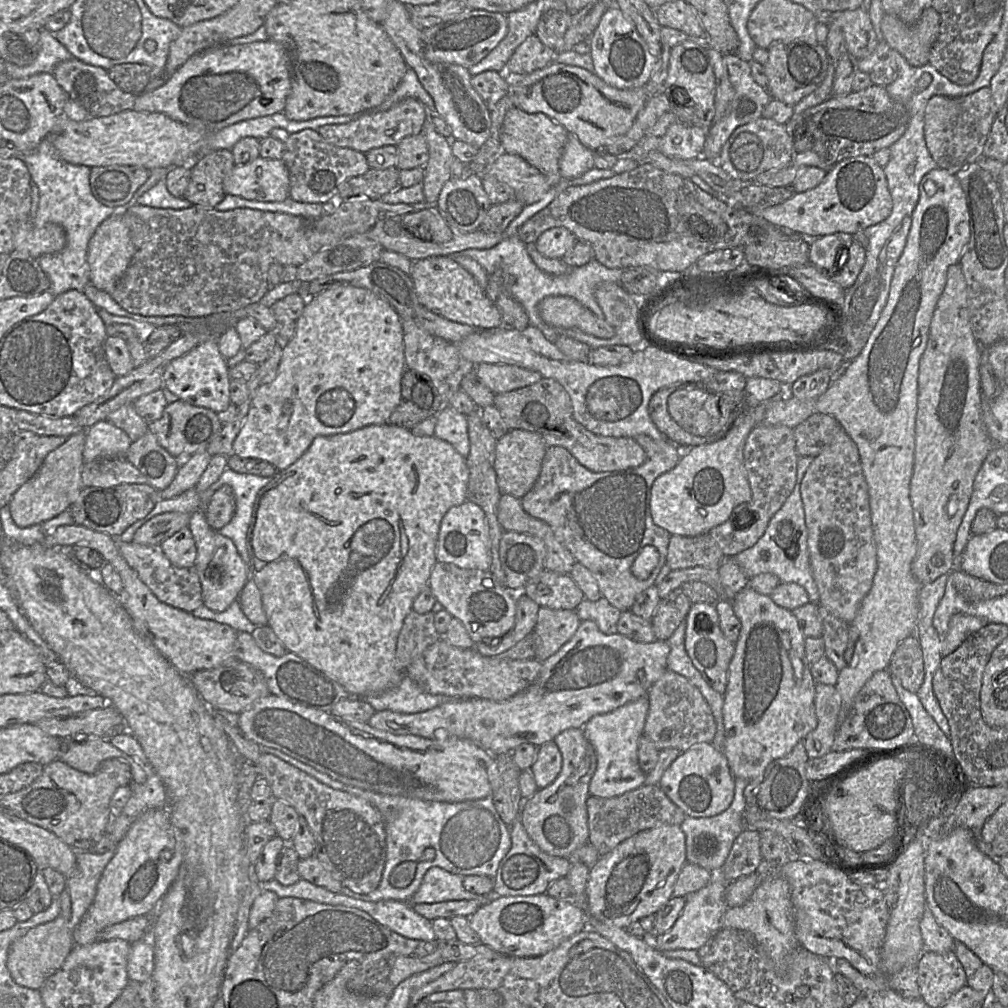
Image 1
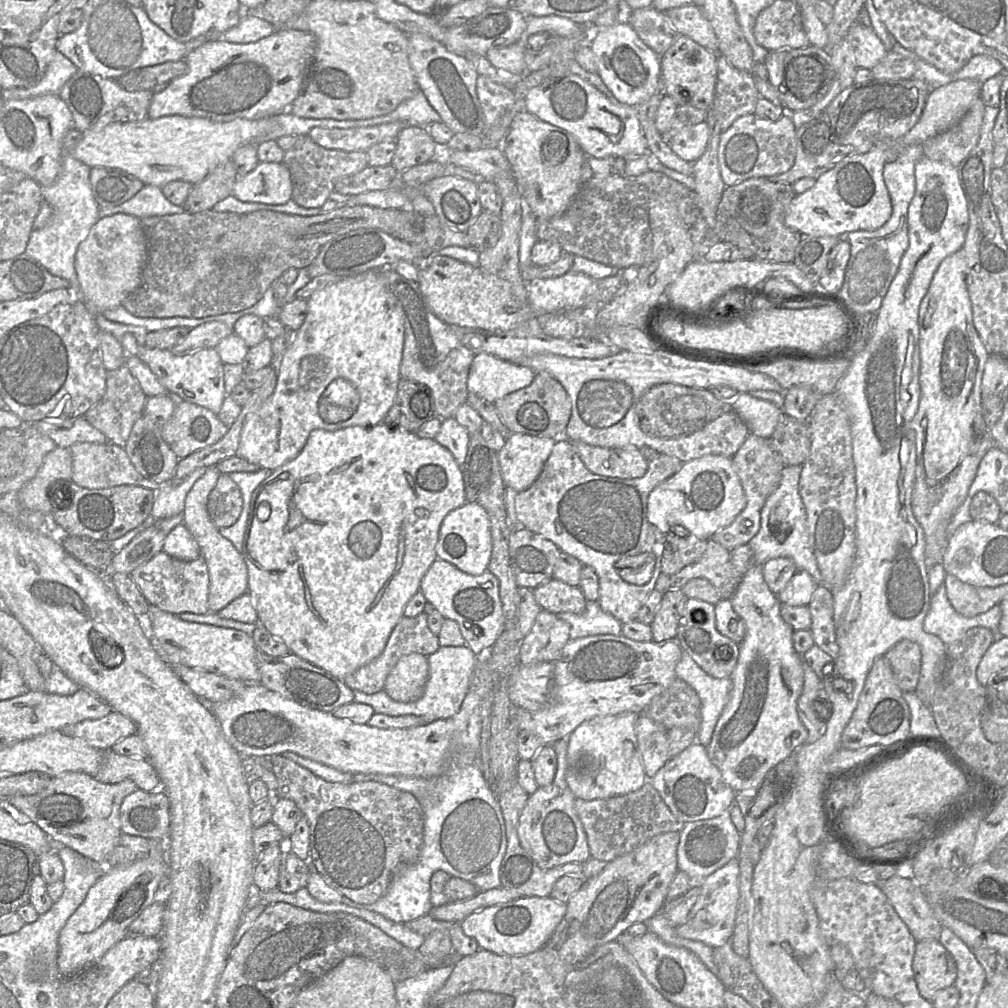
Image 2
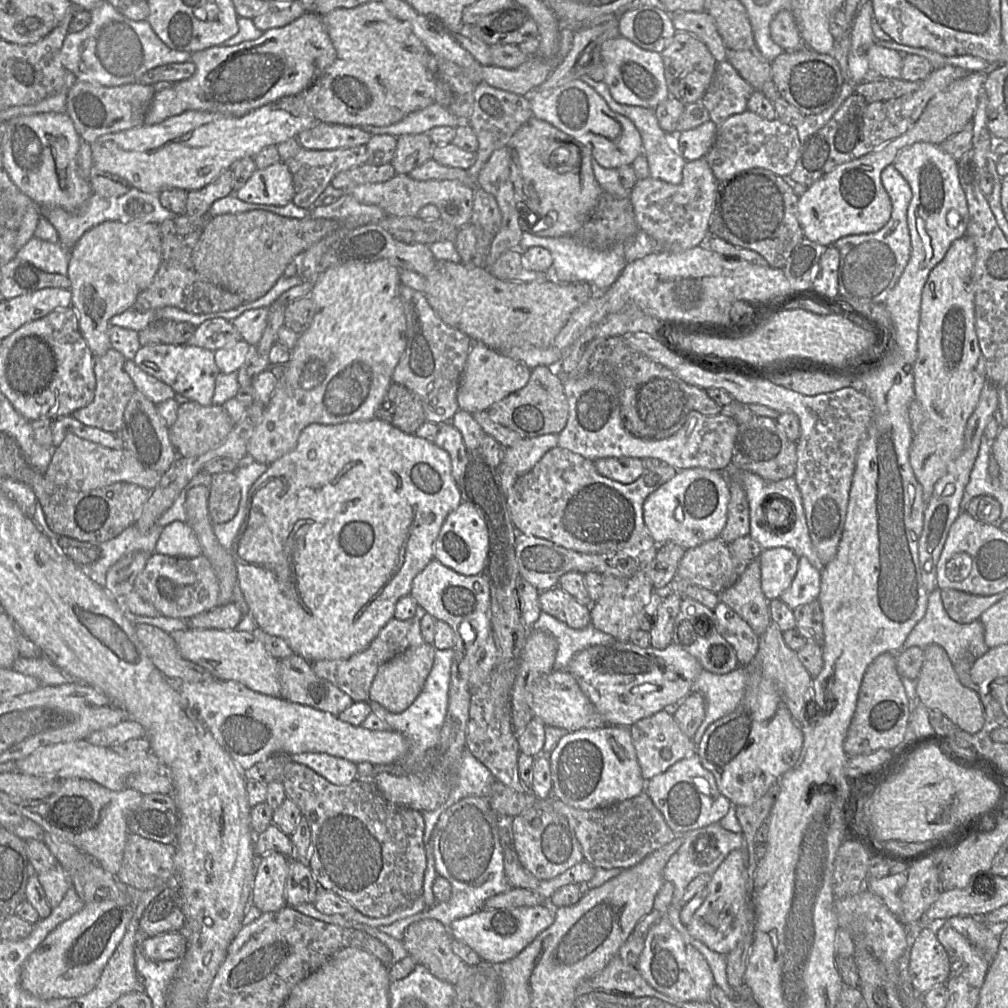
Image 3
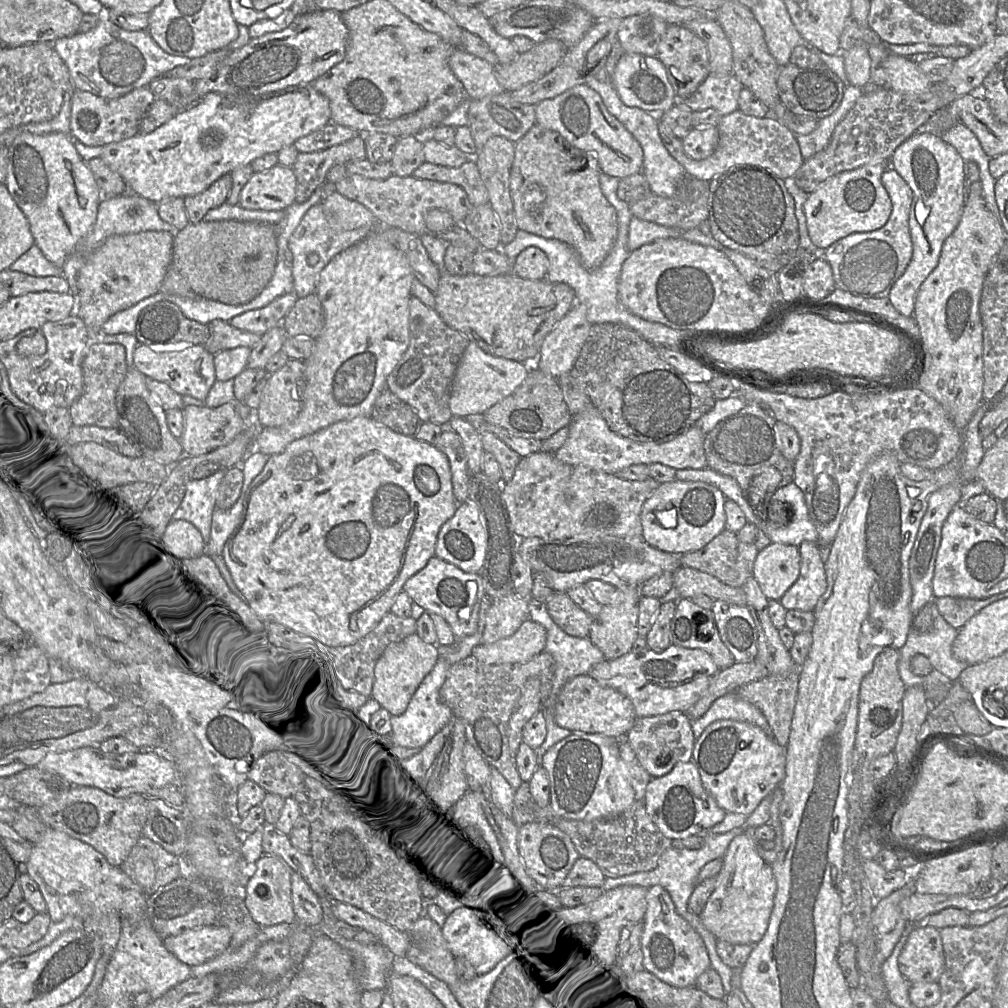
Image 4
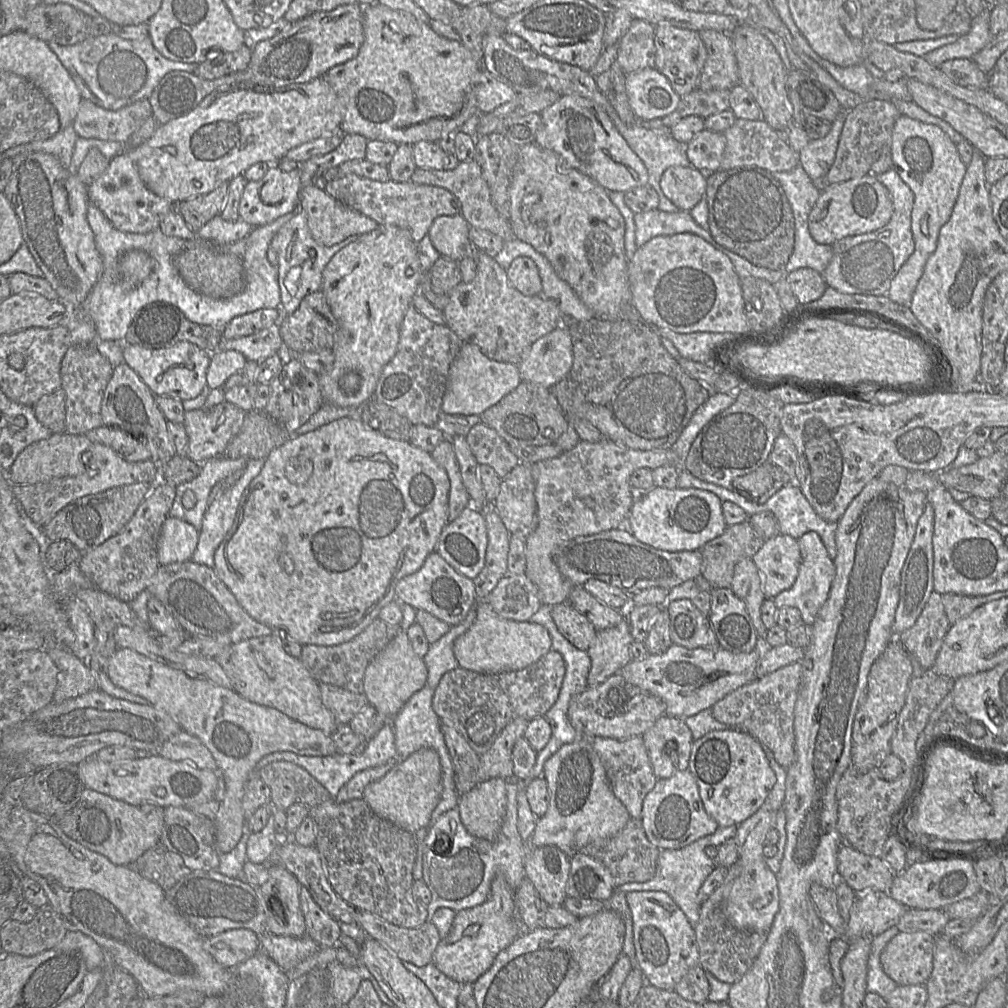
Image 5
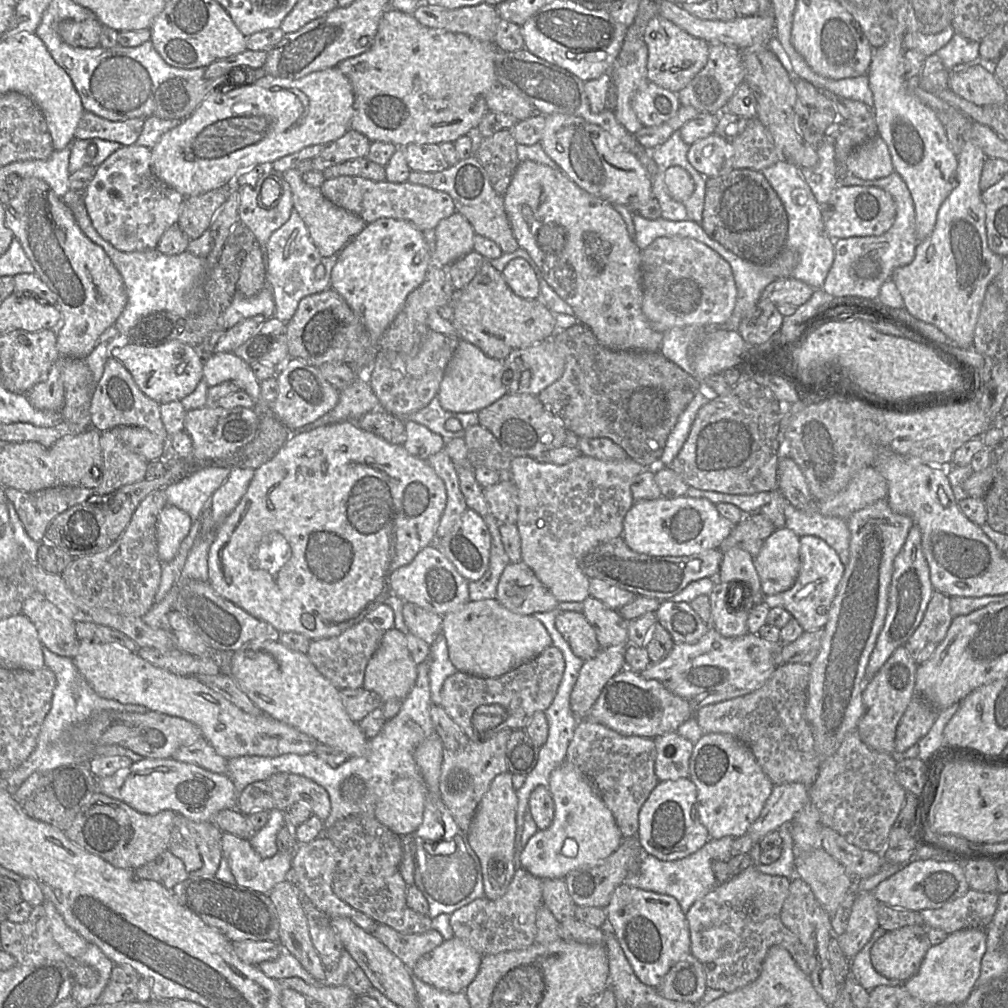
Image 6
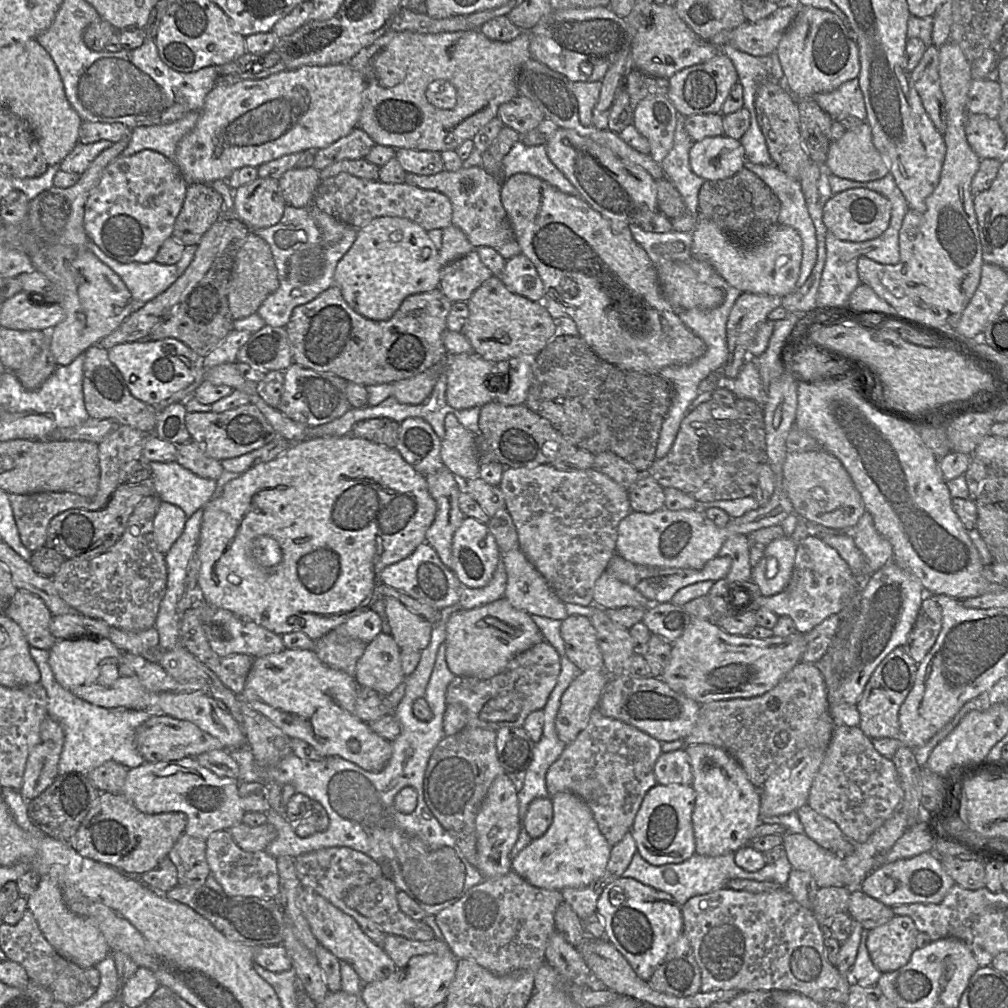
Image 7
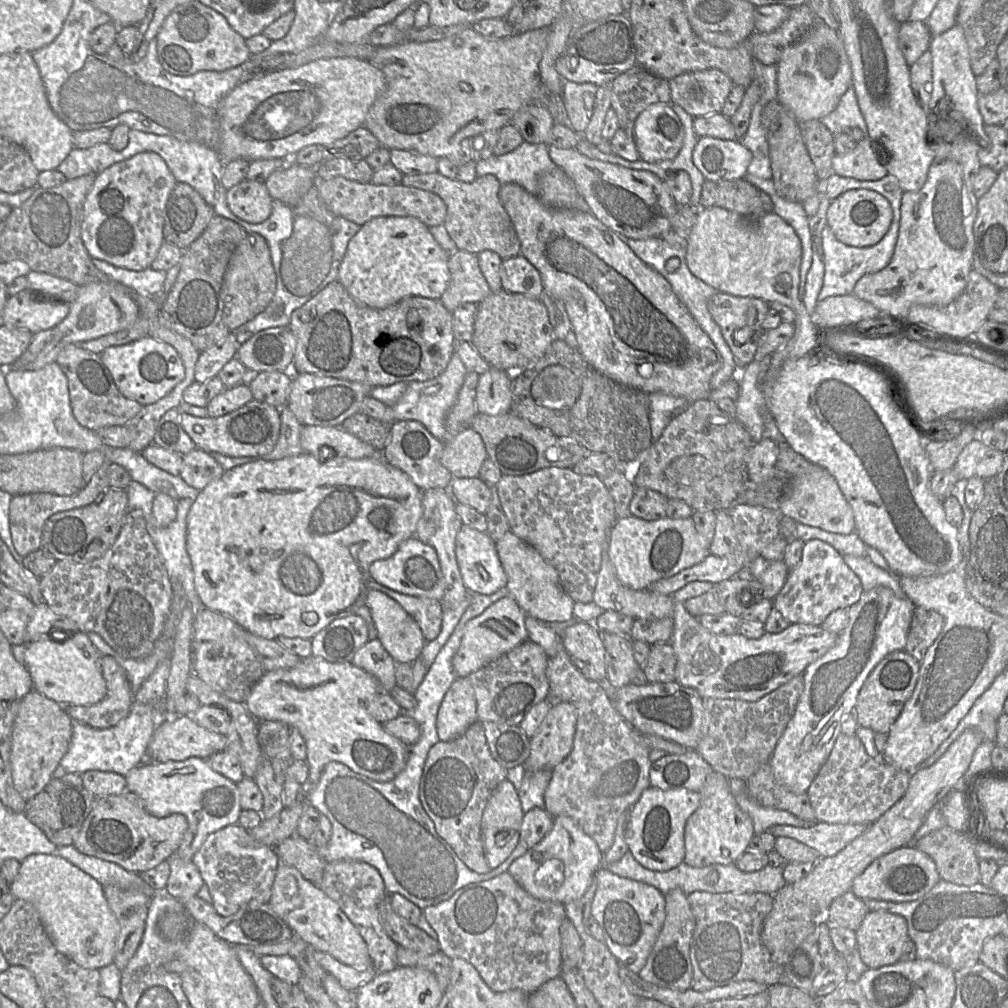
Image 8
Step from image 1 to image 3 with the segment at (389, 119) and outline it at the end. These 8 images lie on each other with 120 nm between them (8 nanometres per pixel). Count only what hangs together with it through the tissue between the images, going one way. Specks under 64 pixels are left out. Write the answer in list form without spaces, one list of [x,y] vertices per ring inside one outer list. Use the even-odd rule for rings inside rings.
[[[318,122],[314,127],[297,135],[302,148],[332,150],[366,145],[371,134],[361,127]]]

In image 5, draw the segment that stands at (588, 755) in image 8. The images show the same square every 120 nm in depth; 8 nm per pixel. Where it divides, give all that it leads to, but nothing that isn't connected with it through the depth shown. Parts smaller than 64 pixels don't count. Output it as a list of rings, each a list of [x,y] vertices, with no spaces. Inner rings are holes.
[[[599,736],[582,738],[587,738],[593,749],[599,755],[615,796],[627,808],[631,818],[642,819],[644,799],[658,781],[658,778],[654,774],[642,736],[627,740],[617,740]]]

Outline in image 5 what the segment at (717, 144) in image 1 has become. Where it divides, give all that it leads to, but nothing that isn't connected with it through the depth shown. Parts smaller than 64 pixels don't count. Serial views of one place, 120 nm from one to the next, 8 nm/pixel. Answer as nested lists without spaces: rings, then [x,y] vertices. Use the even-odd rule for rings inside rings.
[[[699,88],[694,89],[687,95],[681,97],[677,108],[662,119],[665,127],[670,128],[682,118],[696,115],[703,119],[729,110],[730,90],[704,91]]]

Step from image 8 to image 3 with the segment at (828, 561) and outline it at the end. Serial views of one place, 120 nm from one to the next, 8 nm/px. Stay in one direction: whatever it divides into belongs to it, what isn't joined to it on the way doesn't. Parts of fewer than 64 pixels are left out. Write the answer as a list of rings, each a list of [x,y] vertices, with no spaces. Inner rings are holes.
[[[799,557],[798,570],[791,585],[779,599],[791,610],[816,600],[821,590],[821,571],[811,565],[809,560]]]

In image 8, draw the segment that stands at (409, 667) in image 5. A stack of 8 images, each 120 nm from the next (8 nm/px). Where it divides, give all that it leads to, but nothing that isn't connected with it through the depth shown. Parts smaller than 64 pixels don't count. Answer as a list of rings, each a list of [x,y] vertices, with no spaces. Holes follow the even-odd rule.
[[[378,638],[368,641],[354,655],[351,663],[374,676],[383,691],[396,686],[396,662]]]

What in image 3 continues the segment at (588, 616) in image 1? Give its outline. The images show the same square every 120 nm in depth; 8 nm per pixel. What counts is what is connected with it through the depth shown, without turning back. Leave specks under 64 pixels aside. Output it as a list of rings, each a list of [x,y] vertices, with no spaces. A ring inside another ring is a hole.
[[[541,611],[531,629],[548,632],[555,638],[557,653],[554,670],[566,670],[573,657],[586,648],[616,642],[613,636],[596,629],[592,624],[583,629],[573,629],[544,611]]]

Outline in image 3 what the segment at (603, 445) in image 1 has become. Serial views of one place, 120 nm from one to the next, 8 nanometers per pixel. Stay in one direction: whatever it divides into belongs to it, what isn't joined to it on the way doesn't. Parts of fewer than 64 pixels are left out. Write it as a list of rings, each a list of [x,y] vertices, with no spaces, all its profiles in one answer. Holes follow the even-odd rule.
[[[631,457],[600,458],[594,466],[601,475],[623,484],[633,483],[646,471],[641,459]]]

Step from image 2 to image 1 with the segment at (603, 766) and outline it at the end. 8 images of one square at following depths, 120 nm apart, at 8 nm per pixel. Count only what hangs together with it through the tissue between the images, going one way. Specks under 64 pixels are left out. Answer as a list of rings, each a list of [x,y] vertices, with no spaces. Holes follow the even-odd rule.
[[[645,695],[611,712],[595,715],[584,725],[584,735],[597,756],[597,767],[589,783],[590,795],[610,798],[644,785],[647,773],[639,765],[638,746],[644,734],[648,708],[649,699]]]

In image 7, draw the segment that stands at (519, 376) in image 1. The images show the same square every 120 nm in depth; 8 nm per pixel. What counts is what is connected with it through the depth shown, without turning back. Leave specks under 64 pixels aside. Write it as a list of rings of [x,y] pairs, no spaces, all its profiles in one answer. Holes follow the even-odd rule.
[[[475,353],[448,354],[445,359],[447,404],[463,410],[493,402],[496,385],[501,384],[492,375],[494,364]]]

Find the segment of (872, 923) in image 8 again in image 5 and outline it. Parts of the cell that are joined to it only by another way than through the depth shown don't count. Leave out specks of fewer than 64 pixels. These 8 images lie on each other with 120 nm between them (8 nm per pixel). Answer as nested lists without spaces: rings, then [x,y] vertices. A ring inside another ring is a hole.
[[[924,931],[899,932],[880,955],[883,971],[898,985],[924,985],[932,972],[935,936]]]

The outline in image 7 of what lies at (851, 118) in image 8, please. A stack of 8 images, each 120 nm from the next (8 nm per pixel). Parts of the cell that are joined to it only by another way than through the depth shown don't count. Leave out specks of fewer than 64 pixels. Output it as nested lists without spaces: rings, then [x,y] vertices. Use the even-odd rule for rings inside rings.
[[[858,77],[844,82],[831,92],[816,94],[812,97],[833,121],[841,121],[847,116],[855,116],[863,122],[867,120]]]

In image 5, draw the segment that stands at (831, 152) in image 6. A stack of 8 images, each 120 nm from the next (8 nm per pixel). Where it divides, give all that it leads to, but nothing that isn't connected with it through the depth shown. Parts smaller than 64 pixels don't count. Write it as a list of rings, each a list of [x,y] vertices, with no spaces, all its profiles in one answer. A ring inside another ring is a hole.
[[[841,108],[829,133],[821,139],[810,140],[799,152],[799,165],[812,181],[824,176],[832,166],[848,111]]]

